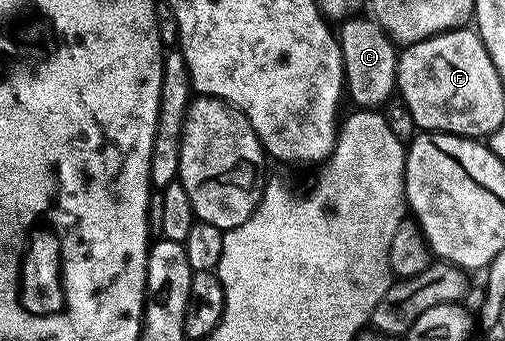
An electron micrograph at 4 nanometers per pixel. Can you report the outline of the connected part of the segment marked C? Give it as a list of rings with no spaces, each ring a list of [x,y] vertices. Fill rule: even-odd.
[[[350,17],[341,24],[342,31],[337,32],[338,42],[342,45],[342,68],[346,74],[344,84],[345,90],[362,107],[381,108],[386,100],[395,94],[398,81],[398,57],[399,48],[395,42],[389,38],[386,31],[373,17],[367,19],[358,19],[359,17]]]

